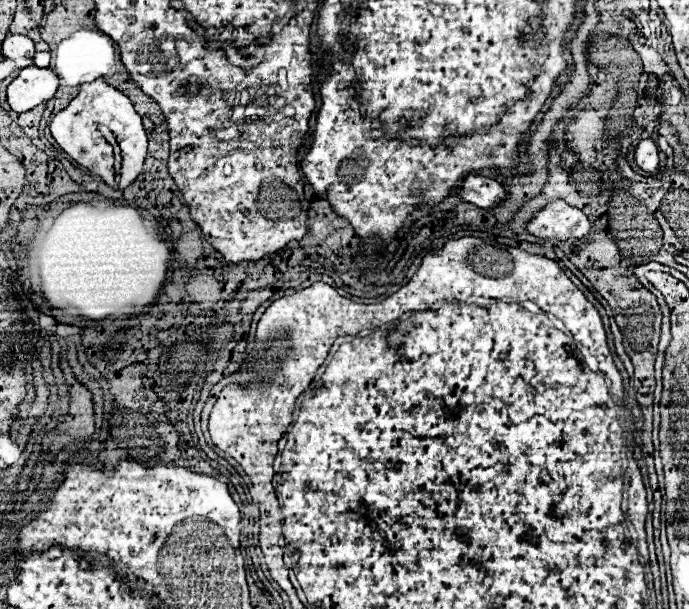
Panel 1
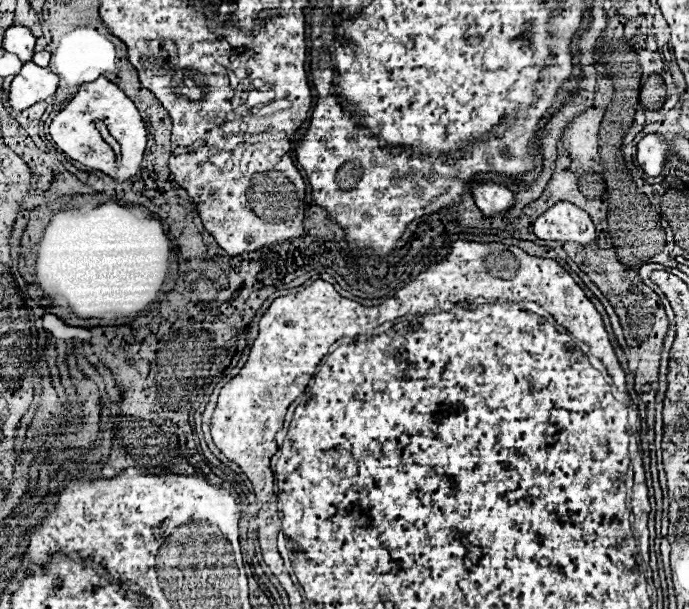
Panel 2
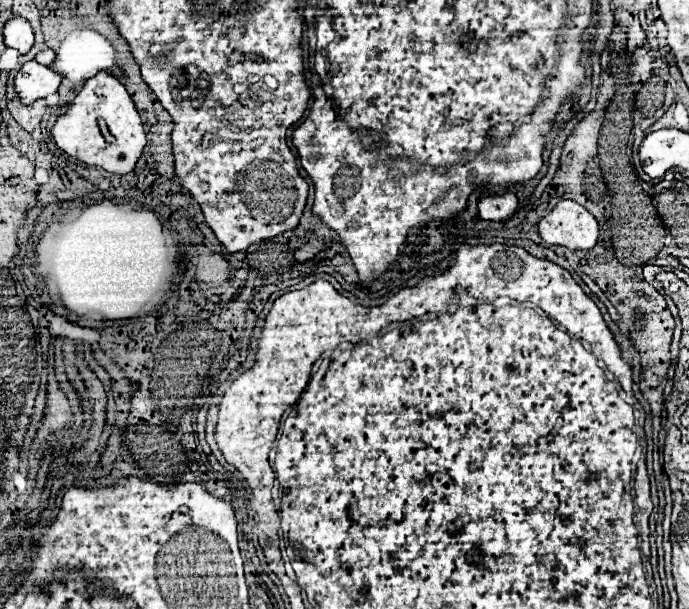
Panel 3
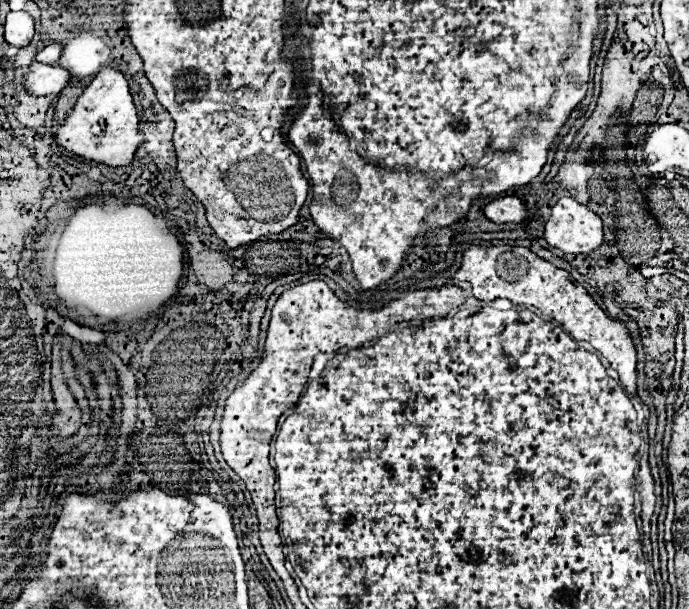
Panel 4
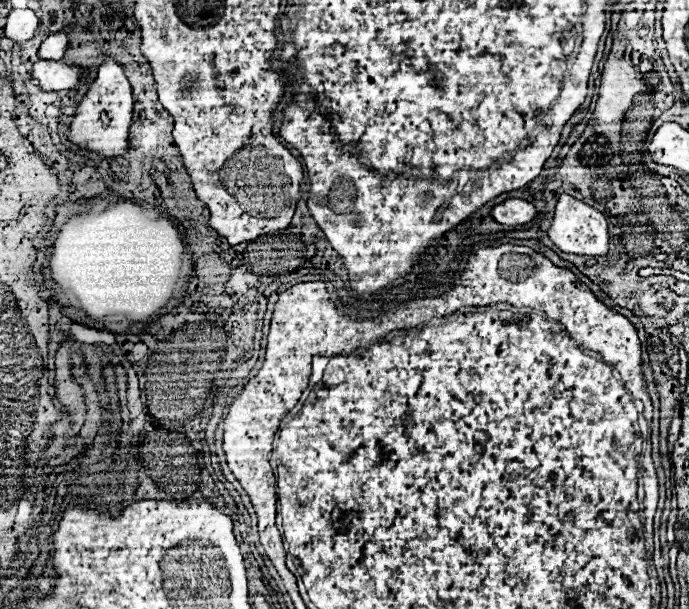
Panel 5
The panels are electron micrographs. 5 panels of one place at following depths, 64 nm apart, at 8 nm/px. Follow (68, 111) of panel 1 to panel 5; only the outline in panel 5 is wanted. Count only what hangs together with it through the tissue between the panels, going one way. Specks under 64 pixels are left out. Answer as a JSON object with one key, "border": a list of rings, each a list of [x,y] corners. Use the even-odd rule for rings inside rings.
{"border":[[[106,58],[98,68],[98,78],[92,82],[88,94],[80,102],[74,122],[70,126],[68,140],[90,152],[100,152],[106,158],[114,158],[128,148],[128,128],[132,124],[132,90],[124,74],[122,64],[114,58]]]}

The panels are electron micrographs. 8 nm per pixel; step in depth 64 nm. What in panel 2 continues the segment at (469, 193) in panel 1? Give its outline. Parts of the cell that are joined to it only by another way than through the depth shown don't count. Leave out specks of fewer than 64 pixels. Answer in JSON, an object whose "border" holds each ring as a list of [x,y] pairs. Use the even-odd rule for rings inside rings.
{"border":[[[476,182],[472,186],[472,194],[476,206],[486,218],[494,218],[502,212],[508,212],[514,206],[514,194],[494,182]]]}

